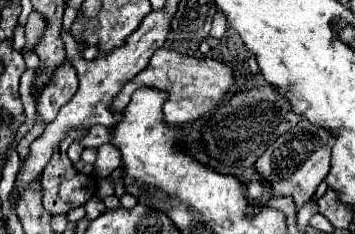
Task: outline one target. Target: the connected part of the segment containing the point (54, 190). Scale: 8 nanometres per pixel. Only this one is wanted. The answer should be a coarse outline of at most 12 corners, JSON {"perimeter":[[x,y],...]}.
{"perimeter":[[73,129],[43,169],[43,207],[67,213],[95,195],[95,181],[77,173],[67,147],[85,135]]}

